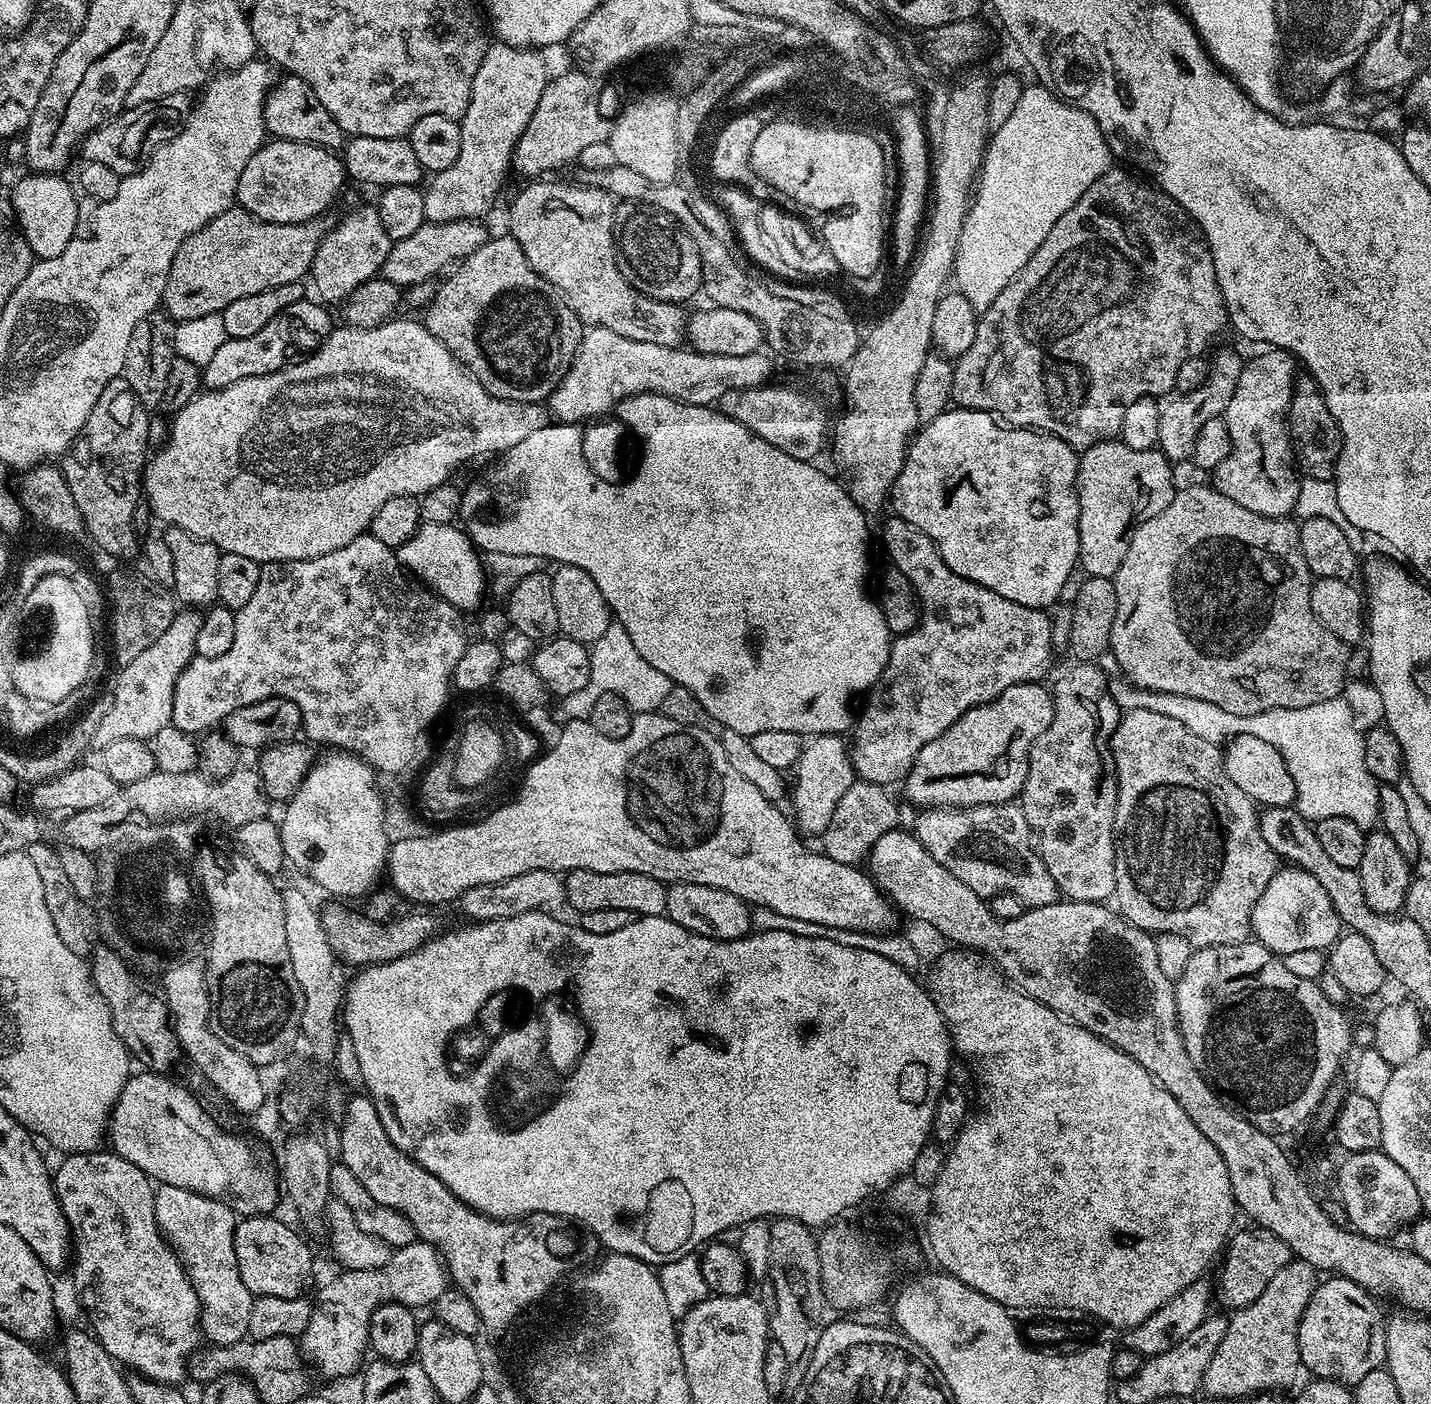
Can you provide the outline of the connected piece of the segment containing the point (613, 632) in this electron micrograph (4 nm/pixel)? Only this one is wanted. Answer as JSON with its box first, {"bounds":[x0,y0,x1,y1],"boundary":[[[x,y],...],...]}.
{"bounds":[556,622,674,722],"boundary":[[[613,622],[606,626],[602,638],[598,638],[590,646],[590,678],[582,690],[574,690],[574,694],[563,697],[556,708],[556,716],[560,722],[569,720],[587,720],[594,710],[594,702],[602,698],[602,694],[618,694],[627,702],[633,713],[655,712],[662,706],[662,698],[670,694],[674,687],[670,678],[662,674],[662,670],[654,670],[638,650],[634,650],[634,642],[630,642],[630,634],[620,624]]]}

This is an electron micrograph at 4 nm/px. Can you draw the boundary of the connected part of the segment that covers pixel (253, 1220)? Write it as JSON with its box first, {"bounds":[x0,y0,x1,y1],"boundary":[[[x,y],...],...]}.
{"bounds":[235,1215,314,1298],"boundary":[[[275,1215],[248,1216],[237,1221],[235,1257],[242,1282],[252,1295],[278,1298],[303,1296],[312,1280],[314,1262],[305,1240]]]}

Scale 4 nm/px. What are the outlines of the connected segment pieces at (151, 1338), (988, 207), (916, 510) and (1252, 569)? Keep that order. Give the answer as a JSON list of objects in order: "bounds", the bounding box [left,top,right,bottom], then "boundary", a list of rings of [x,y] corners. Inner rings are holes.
[{"bounds":[54,1150,202,1386],"boundary":[[[97,1150],[94,1152],[73,1152],[65,1155],[64,1160],[57,1168],[54,1168],[54,1183],[56,1185],[56,1197],[62,1206],[62,1214],[68,1223],[68,1229],[72,1232],[72,1243],[74,1245],[74,1263],[72,1268],[72,1280],[76,1283],[76,1288],[80,1291],[80,1304],[84,1307],[84,1312],[88,1315],[90,1331],[96,1337],[97,1342],[110,1354],[116,1363],[133,1373],[145,1376],[147,1380],[153,1380],[159,1384],[169,1384],[171,1386],[183,1385],[183,1380],[188,1376],[188,1362],[192,1359],[194,1353],[202,1344],[202,1329],[200,1326],[200,1299],[194,1290],[194,1286],[188,1277],[188,1271],[184,1269],[184,1263],[181,1262],[176,1251],[172,1249],[171,1244],[164,1239],[160,1233],[160,1226],[155,1218],[155,1194],[156,1188],[154,1181],[134,1162],[116,1155],[111,1150]]]},{"bounds":[954,86,1110,314],"boundary":[[[1043,86],[1035,87],[1025,87],[1022,98],[1018,98],[1010,118],[1006,118],[1006,122],[1002,122],[1002,126],[991,133],[984,150],[984,162],[978,173],[978,183],[974,188],[974,199],[968,209],[966,222],[962,226],[962,238],[958,242],[956,251],[954,284],[956,280],[955,287],[970,302],[970,306],[974,306],[977,314],[986,311],[990,302],[994,302],[994,298],[998,298],[998,294],[1002,294],[1002,290],[1006,290],[1006,286],[1022,270],[1022,266],[1026,266],[1026,262],[1030,262],[1034,250],[1038,250],[1038,246],[1042,246],[1042,242],[1046,242],[1046,234],[1050,234],[1050,230],[1054,230],[1054,222],[1058,222],[1058,218],[1062,218],[1062,214],[1066,214],[1066,210],[1070,210],[1070,206],[1074,206],[1074,202],[1078,202],[1078,198],[1082,198],[1082,194],[1086,194],[1089,186],[1110,168],[1108,143],[1104,141],[1104,135],[1098,122],[1094,122],[1094,118],[1090,118],[1090,114],[1086,114],[1081,108],[1074,108],[1067,100],[1061,100],[1050,89]]]},{"bounds":[890,406,1080,610],"boundary":[[[952,406],[934,419],[927,421],[913,435],[902,470],[896,481],[892,483],[890,508],[892,504],[891,511],[895,515],[906,518],[906,522],[914,522],[914,526],[918,526],[918,530],[922,530],[922,534],[930,534],[930,538],[936,544],[938,554],[942,554],[942,562],[946,562],[946,566],[950,566],[950,570],[954,570],[954,574],[975,584],[981,584],[984,588],[994,590],[994,594],[1002,594],[1002,598],[1010,598],[1010,602],[1048,610],[1057,603],[1055,600],[1063,594],[1064,587],[1067,586],[1068,579],[1072,576],[1072,571],[1077,571],[1080,558],[1080,531],[1078,530],[1080,507],[1076,497],[1077,463],[1077,449],[1071,448],[1062,438],[1049,436],[1047,432],[1037,432],[1031,428],[1005,426],[991,412],[979,412],[973,408]]]},{"bounds":[1110,486,1350,716],"boundary":[[[1214,486],[1181,487],[1170,506],[1162,510],[1162,514],[1154,514],[1150,522],[1142,522],[1142,526],[1134,530],[1134,538],[1130,538],[1130,550],[1126,550],[1122,566],[1118,566],[1114,583],[1118,610],[1114,614],[1114,626],[1110,634],[1110,652],[1111,655],[1116,655],[1116,664],[1120,667],[1117,669],[1139,688],[1186,698],[1202,698],[1202,702],[1214,702],[1214,706],[1222,706],[1222,710],[1239,716],[1253,716],[1275,708],[1318,706],[1318,702],[1330,702],[1343,693],[1340,691],[1344,688],[1344,675],[1348,672],[1350,648],[1333,632],[1326,630],[1326,626],[1310,606],[1314,577],[1302,554],[1300,526],[1295,519],[1254,514],[1254,510],[1238,506],[1238,502],[1226,498],[1226,494],[1222,494]]]}]

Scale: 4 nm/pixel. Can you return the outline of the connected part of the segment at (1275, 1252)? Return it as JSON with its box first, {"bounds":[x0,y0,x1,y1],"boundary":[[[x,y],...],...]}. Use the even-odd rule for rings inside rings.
{"bounds":[1214,1227,1294,1310],"boundary":[[[1247,1227],[1241,1232],[1236,1230],[1231,1233],[1230,1239],[1223,1249],[1222,1259],[1219,1261],[1219,1264],[1221,1263],[1220,1281],[1215,1281],[1214,1296],[1217,1301],[1220,1299],[1222,1307],[1228,1308],[1224,1310],[1250,1306],[1262,1294],[1262,1290],[1266,1289],[1274,1274],[1294,1259],[1290,1246],[1286,1246],[1286,1242],[1282,1242],[1282,1238],[1270,1234],[1265,1228]]]}

